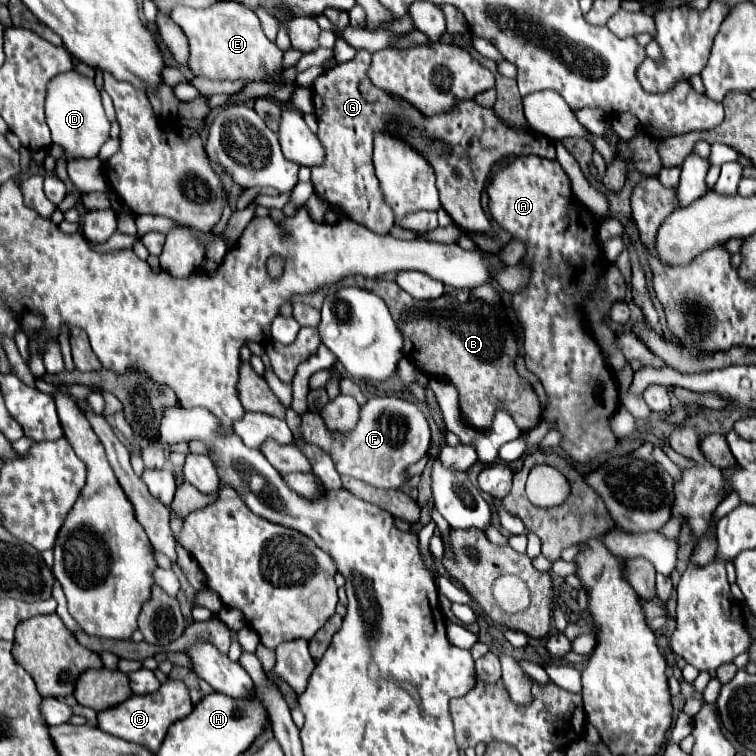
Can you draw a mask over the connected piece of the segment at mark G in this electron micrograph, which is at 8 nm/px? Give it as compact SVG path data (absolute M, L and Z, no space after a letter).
M358 50L354 60L346 62L346 64L336 64L334 68L326 70L324 74L320 74L316 78L316 82L312 86L314 114L318 120L318 138L324 146L324 152L326 152L324 162L320 166L312 168L312 184L314 184L316 194L320 194L320 198L324 198L328 204L346 210L350 220L368 226L376 234L388 234L390 228L394 226L394 214L392 214L392 208L386 206L386 202L384 202L379 180L376 177L375 168L372 166L372 140L374 140L376 130L384 128L386 132L396 134L396 136L404 138L406 142L410 142L410 146L414 146L434 166L436 188L440 192L440 204L450 214L450 218L454 220L454 224L460 230L464 230L468 234L494 236L490 220L486 218L486 214L480 206L480 192L484 190L484 184L490 176L492 166L508 156L522 156L522 154L538 154L538 156L554 160L556 158L554 142L544 138L542 134L532 132L532 130L510 128L504 120L498 118L498 114L494 114L492 108L482 108L474 100L464 100L454 110L428 118L428 116L420 114L406 100L396 100L396 98L392 98L392 94L378 90L376 86L370 84L368 76L366 76L368 66L370 66L370 58L372 58L370 52Z

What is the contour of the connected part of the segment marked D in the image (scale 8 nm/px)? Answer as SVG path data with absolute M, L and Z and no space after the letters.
M76 70L66 72L66 74L58 74L48 84L46 122L52 132L52 144L60 146L68 160L96 158L102 144L110 138L110 122L104 114L100 92L94 86L94 80L78 74Z

